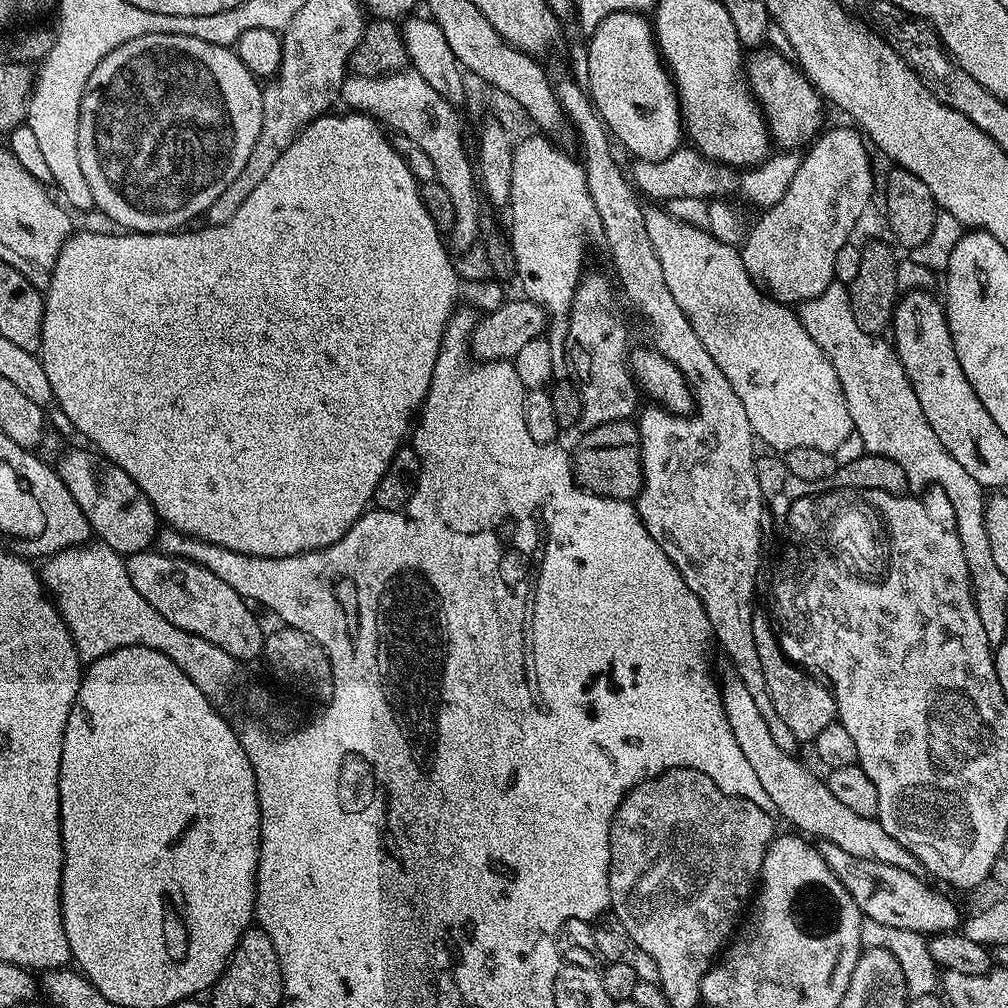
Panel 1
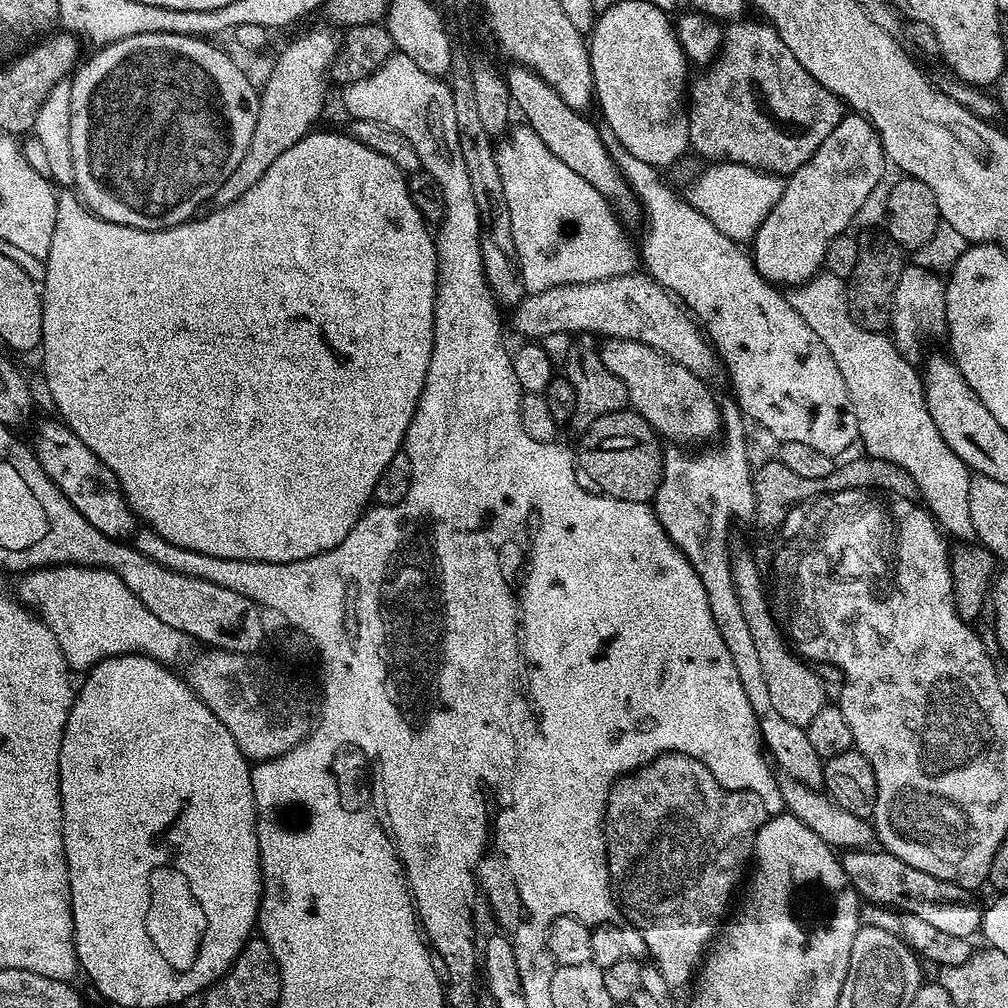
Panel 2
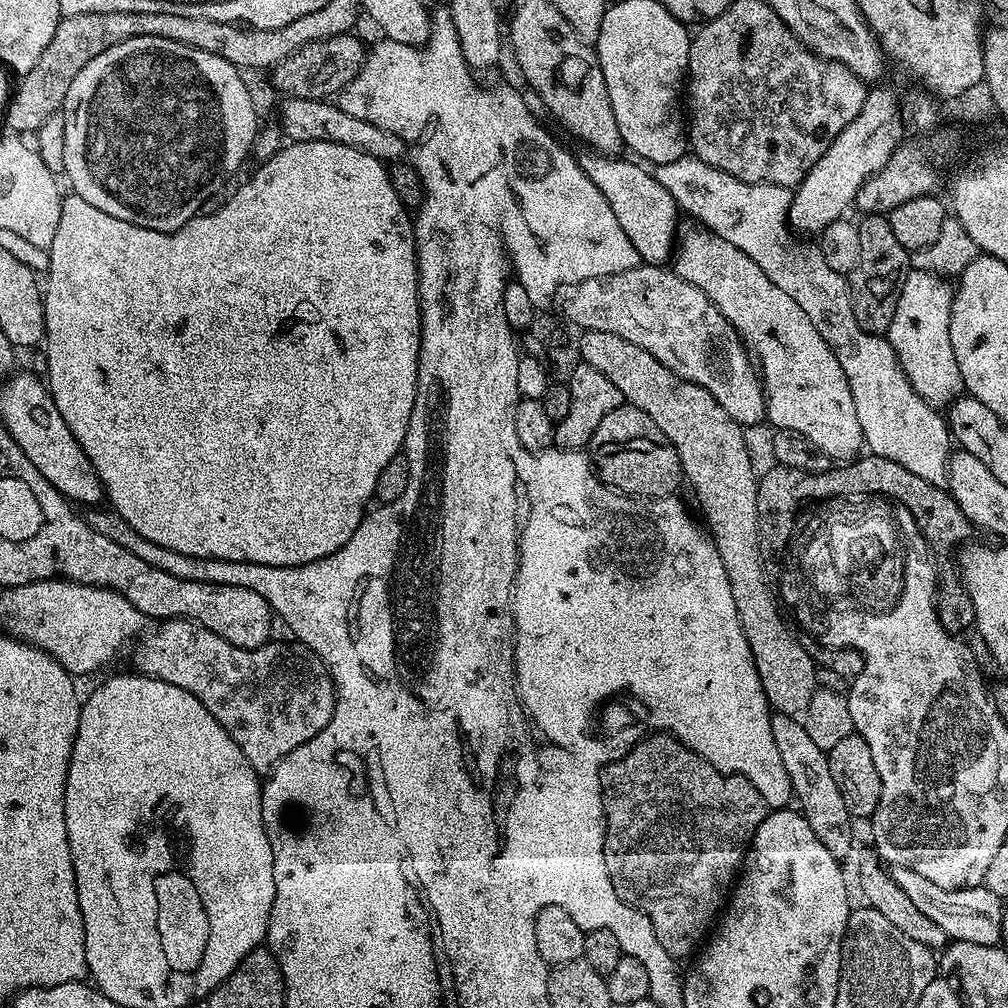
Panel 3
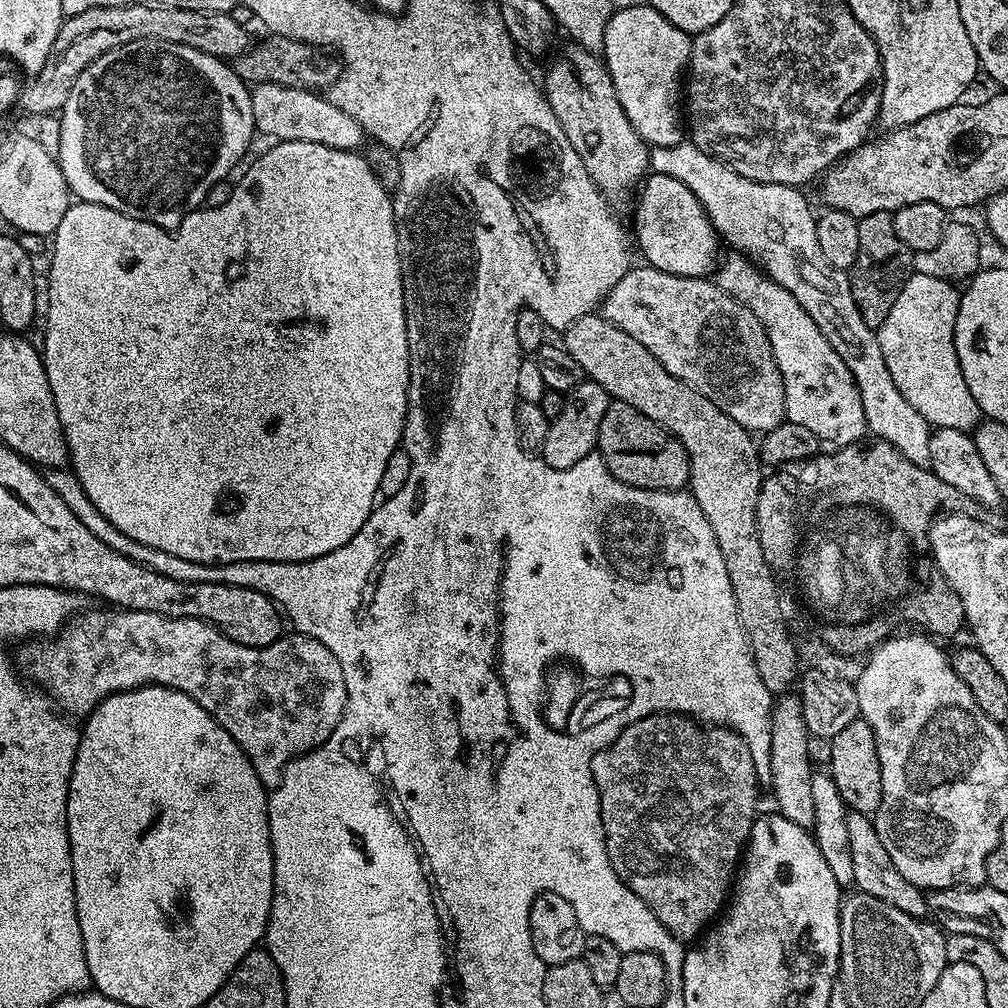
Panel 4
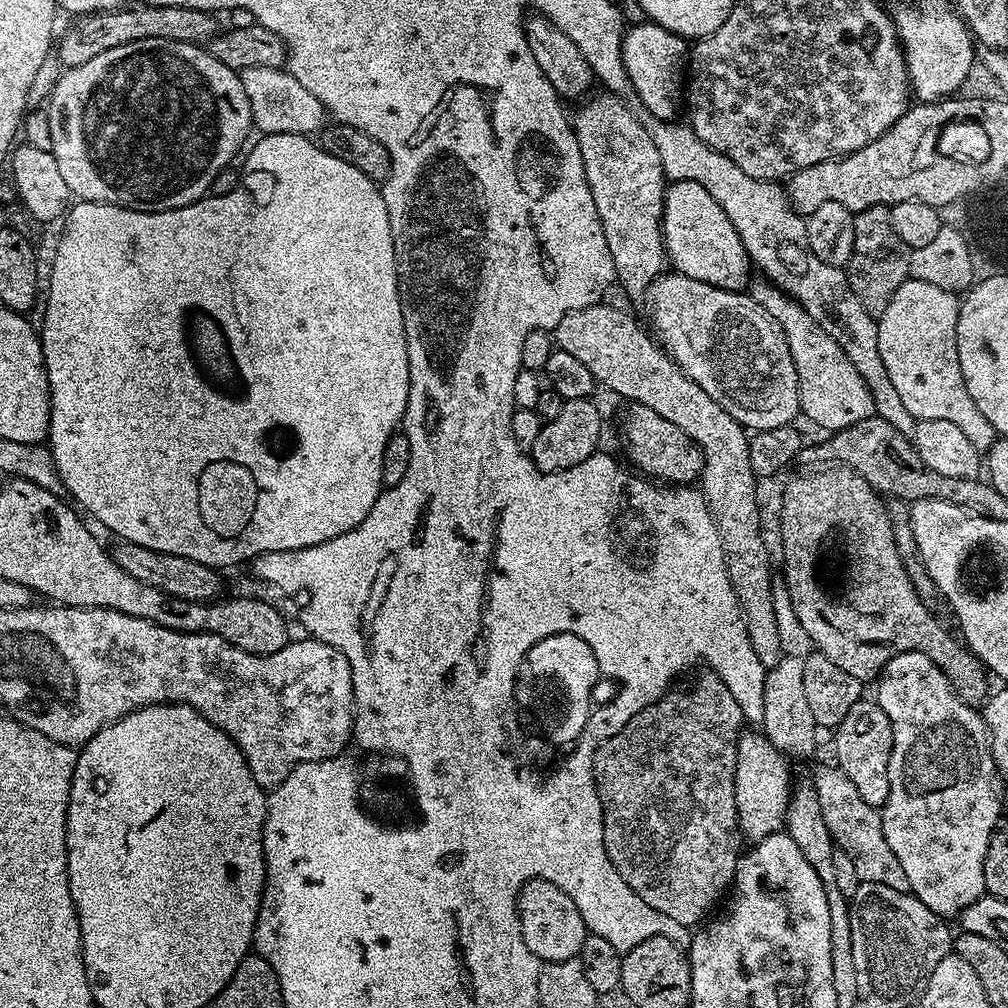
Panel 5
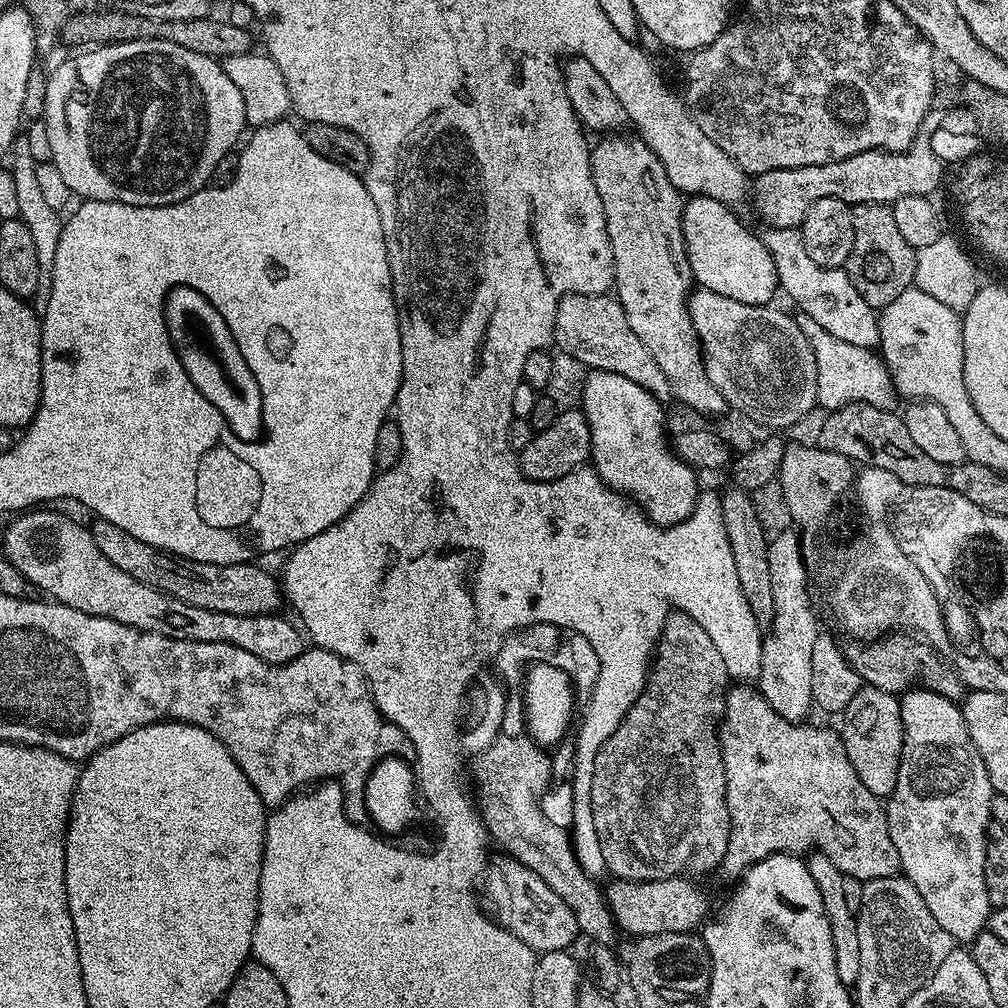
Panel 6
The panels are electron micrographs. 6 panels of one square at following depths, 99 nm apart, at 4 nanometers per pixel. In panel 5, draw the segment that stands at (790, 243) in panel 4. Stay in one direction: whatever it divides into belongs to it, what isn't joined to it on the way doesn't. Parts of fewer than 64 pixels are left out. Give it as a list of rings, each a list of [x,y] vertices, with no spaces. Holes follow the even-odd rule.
[[[649,115],[643,117],[643,122],[646,131],[654,138],[654,146],[658,146],[664,165],[684,164],[683,179],[698,182],[698,186],[703,186],[714,197],[714,202],[726,210],[726,218],[734,222],[734,230],[738,230],[738,238],[742,238],[749,261],[755,267],[757,264],[781,292],[798,301],[806,314],[810,314],[810,318],[814,318],[814,322],[818,322],[818,326],[822,326],[822,330],[826,330],[826,334],[842,346],[846,358],[854,362],[866,386],[870,386],[876,415],[890,422],[894,430],[911,437],[917,420],[906,406],[902,406],[902,398],[898,398],[898,390],[894,390],[894,382],[890,382],[890,374],[886,374],[882,354],[878,354],[878,330],[873,313],[867,312],[862,302],[858,302],[847,275],[841,269],[831,268],[822,262],[810,250],[810,242],[806,238],[808,221],[794,211],[787,191],[771,180],[750,178],[750,174],[734,166],[730,158],[706,146],[706,142],[702,142],[687,123],[656,120]]]

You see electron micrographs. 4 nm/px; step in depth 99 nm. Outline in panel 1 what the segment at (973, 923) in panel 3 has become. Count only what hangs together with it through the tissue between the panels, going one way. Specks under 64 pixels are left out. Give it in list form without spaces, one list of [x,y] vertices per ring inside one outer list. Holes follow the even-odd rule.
[[[821,843],[819,849],[826,866],[830,866],[842,886],[850,890],[850,898],[854,898],[867,919],[882,922],[882,926],[898,926],[921,934],[952,934],[961,927],[962,915],[955,902],[935,892],[927,884],[927,879],[919,880],[921,877],[917,873],[898,870],[898,866],[890,866],[886,862],[854,858],[854,854],[846,854],[846,850],[838,850],[838,846],[833,844]]]

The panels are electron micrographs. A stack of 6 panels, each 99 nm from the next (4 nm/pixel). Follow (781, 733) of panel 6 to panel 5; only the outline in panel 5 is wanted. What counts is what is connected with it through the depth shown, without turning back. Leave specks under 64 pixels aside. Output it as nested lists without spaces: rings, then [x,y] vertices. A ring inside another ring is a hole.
[[[748,731],[741,735],[738,742],[738,762],[734,770],[734,798],[741,837],[745,841],[755,842],[765,840],[770,834],[784,828],[784,815],[790,799],[789,761],[783,752],[778,751],[768,741],[763,731]],[[839,766],[831,767],[817,770],[814,787],[818,794],[818,806],[822,806],[822,818],[826,818],[826,830],[830,830],[832,835],[832,843],[839,851],[850,854],[850,862],[854,862],[854,870],[858,870],[858,878],[863,883],[909,891],[906,870],[902,870],[898,854],[894,854],[894,850],[890,850],[890,842],[886,842],[879,811],[863,800],[862,794],[858,794],[858,786],[846,778]]]

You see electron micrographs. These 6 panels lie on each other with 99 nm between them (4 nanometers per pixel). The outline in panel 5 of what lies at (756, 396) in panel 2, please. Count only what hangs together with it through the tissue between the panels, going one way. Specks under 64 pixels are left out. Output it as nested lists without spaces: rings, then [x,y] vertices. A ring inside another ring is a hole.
[[[753,283],[750,295],[754,298],[754,302],[758,302],[758,306],[762,306],[762,310],[766,310],[766,314],[775,318],[778,326],[786,334],[786,342],[790,346],[790,354],[794,358],[794,366],[798,370],[800,411],[803,419],[813,420],[818,427],[825,428],[825,433],[831,434],[841,432],[846,426],[854,426],[854,422],[862,422],[866,418],[875,416],[876,403],[870,394],[870,386],[866,386],[866,382],[854,366],[854,362],[850,362],[850,358],[846,358],[842,346],[838,346],[838,342],[834,338],[830,338],[830,334],[826,334],[826,330],[822,330],[822,326],[818,326],[818,322],[814,322],[814,318],[810,318],[810,314],[806,314],[806,310],[798,301],[792,299],[785,292],[781,292],[775,284],[763,283]]]

